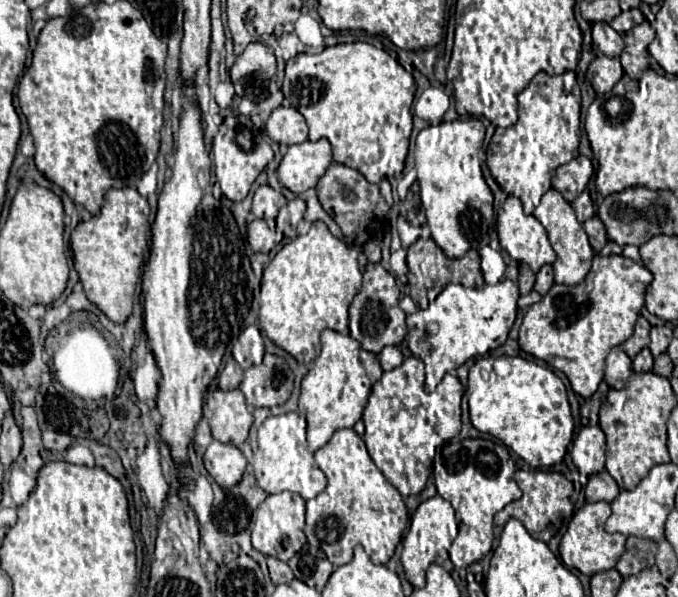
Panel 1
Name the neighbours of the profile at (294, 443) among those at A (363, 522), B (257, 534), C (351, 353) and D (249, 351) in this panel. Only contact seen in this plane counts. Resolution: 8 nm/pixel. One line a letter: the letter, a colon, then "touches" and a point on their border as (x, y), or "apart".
A: touches (324, 475)
B: touches (289, 491)
C: touches (308, 448)
D: apart

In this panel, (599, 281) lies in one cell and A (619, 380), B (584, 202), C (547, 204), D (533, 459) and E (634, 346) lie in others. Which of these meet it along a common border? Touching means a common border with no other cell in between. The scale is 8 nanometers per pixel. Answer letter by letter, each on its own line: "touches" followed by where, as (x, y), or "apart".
A: touches (605, 361)
B: apart
C: touches (582, 280)
D: touches (549, 366)
E: touches (632, 332)

